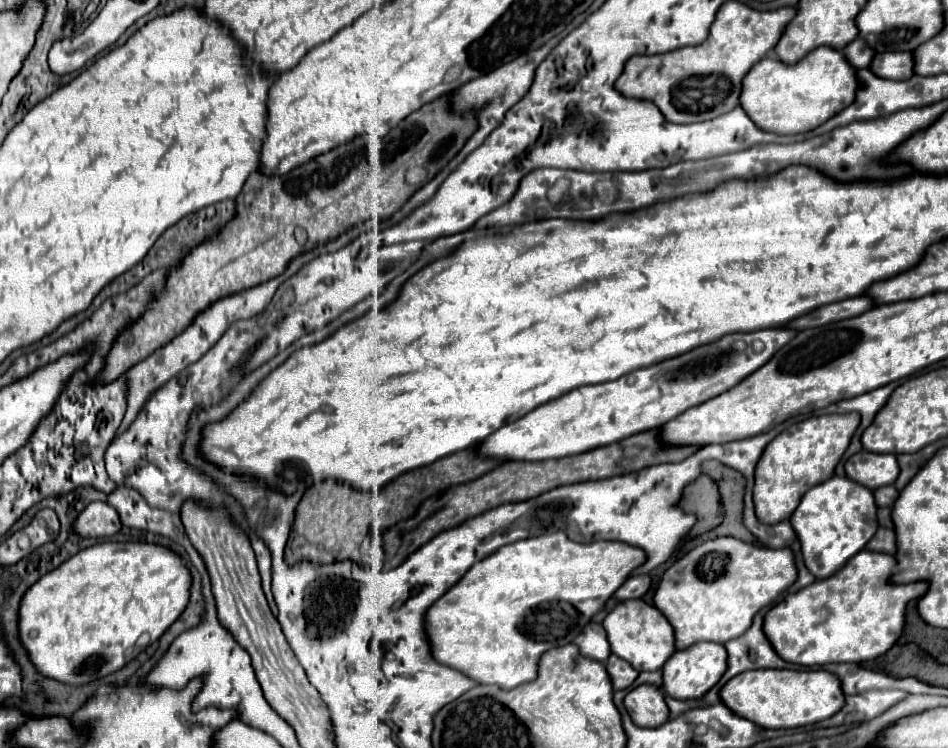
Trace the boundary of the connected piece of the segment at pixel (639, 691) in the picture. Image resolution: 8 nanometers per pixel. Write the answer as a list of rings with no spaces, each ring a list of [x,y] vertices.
[[[639,685],[631,689],[625,695],[623,705],[631,721],[639,727],[657,727],[669,719],[665,693],[655,685]]]

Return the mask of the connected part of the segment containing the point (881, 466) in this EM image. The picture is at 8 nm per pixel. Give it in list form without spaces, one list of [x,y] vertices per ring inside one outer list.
[[[859,451],[845,463],[847,477],[875,491],[883,485],[893,485],[899,475],[899,465],[895,455],[881,455]]]

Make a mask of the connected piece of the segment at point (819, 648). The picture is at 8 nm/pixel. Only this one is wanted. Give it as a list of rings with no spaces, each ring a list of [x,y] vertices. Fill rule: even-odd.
[[[863,549],[857,557],[851,557],[845,563],[845,569],[839,569],[833,577],[813,581],[811,585],[799,589],[797,593],[787,595],[781,603],[771,607],[763,619],[763,631],[769,637],[769,643],[777,647],[777,655],[785,657],[789,663],[801,665],[827,665],[827,663],[861,663],[881,657],[887,649],[895,645],[903,631],[905,607],[909,601],[919,599],[927,591],[927,583],[909,583],[909,585],[891,585],[891,569],[895,567],[893,555],[873,553]]]

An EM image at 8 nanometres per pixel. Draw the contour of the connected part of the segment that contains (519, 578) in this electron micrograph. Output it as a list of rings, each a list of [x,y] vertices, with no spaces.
[[[563,531],[505,545],[475,563],[457,585],[427,609],[425,635],[431,645],[431,655],[441,665],[459,669],[481,685],[513,689],[529,683],[537,677],[539,657],[553,647],[569,645],[643,561],[645,553],[639,547],[619,541],[575,543]]]

